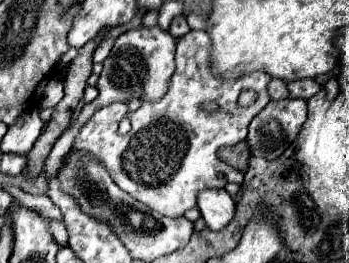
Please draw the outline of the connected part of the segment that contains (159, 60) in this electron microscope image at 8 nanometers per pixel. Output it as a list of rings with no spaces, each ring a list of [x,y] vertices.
[[[157,26],[135,28],[121,34],[103,62],[103,72],[97,82],[99,96],[91,102],[93,112],[113,102],[127,102],[129,98],[147,98],[147,100],[161,98],[167,92],[167,82],[175,70],[173,54],[175,54],[175,38]]]

